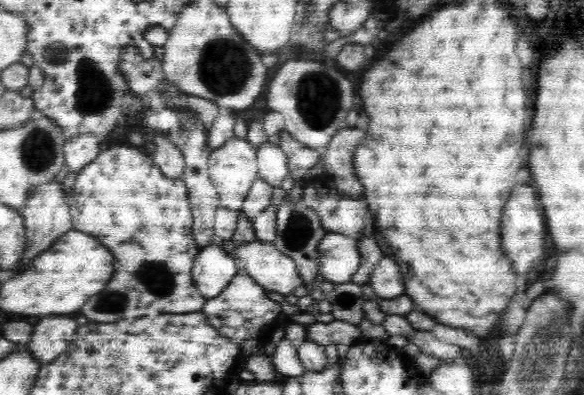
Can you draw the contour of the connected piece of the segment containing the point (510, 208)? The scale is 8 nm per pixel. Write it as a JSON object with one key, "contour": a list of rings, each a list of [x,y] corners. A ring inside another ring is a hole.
{"contour":[[[517,185],[511,191],[511,197],[503,209],[501,217],[501,237],[503,237],[503,253],[511,257],[513,269],[519,275],[529,273],[533,263],[543,255],[545,249],[545,237],[547,237],[547,226],[545,213],[541,206],[537,207],[537,191],[529,185]]]}

